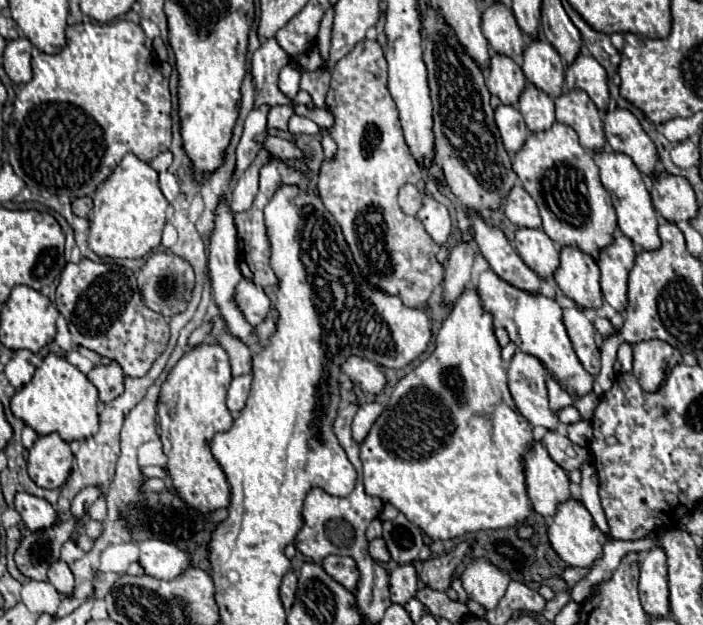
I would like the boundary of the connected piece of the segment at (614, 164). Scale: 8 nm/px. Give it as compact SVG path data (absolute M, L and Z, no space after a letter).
M611 150L597 152L593 154L599 170L601 170L601 182L609 190L613 198L613 206L617 210L617 220L619 220L619 230L639 248L639 250L657 250L661 248L661 238L657 234L657 212L651 204L651 196L645 188L643 176L633 164L633 160L625 154L617 154Z

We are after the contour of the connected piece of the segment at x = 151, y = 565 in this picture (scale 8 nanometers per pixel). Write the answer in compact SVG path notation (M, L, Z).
M145 540L139 542L141 556L139 562L145 568L145 574L159 580L173 580L191 568L191 554L177 548L175 544L163 540Z

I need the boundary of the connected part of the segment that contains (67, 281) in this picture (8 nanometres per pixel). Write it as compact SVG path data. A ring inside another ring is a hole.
M87 258L79 264L69 262L57 286L57 310L65 316L77 346L115 360L127 376L145 376L169 342L169 324L143 304L135 272L117 264L97 264Z

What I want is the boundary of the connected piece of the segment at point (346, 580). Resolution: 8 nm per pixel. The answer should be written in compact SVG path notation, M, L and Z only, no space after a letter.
M327 556L323 560L323 566L347 590L353 592L357 588L359 570L357 570L357 564L355 564L355 560L351 556Z

